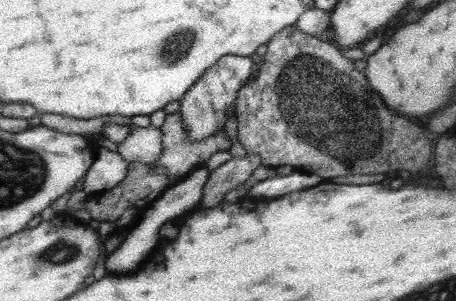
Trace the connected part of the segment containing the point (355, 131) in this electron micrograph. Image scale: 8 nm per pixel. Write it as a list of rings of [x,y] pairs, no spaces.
[[[287,27],[283,31],[279,31],[274,37],[267,42],[266,52],[263,54],[262,64],[255,80],[248,82],[239,89],[234,104],[234,114],[236,116],[237,140],[243,147],[247,155],[256,154],[262,158],[261,164],[268,167],[277,167],[289,164],[294,170],[308,172],[309,174],[317,174],[322,180],[337,178],[337,176],[345,176],[345,174],[381,174],[381,172],[389,172],[389,170],[411,170],[417,172],[421,168],[427,166],[427,162],[431,160],[431,142],[423,136],[423,130],[417,128],[415,124],[411,124],[409,120],[403,118],[395,118],[387,112],[387,108],[383,106],[383,102],[379,100],[376,92],[371,90],[365,75],[353,69],[352,61],[343,57],[340,50],[335,49],[331,44],[316,39],[315,36],[306,32],[299,31],[297,27]]]

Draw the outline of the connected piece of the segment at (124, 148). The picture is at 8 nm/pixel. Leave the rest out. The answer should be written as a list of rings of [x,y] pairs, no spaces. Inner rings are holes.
[[[134,127],[117,144],[116,153],[129,162],[141,162],[149,166],[155,165],[160,155],[161,131],[157,127]]]

